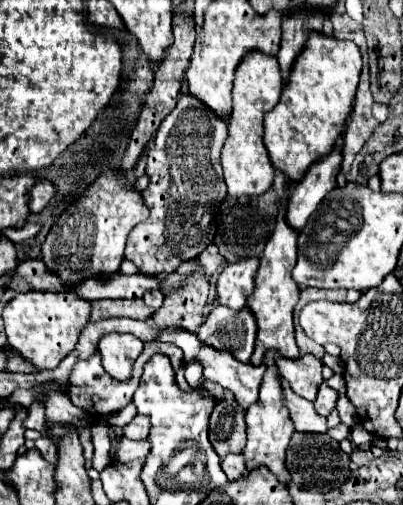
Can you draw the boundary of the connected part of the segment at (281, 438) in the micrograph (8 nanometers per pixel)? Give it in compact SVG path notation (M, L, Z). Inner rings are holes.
M268 351L266 361L264 361L268 369L266 369L266 375L264 375L264 381L260 387L260 403L252 405L246 411L246 437L248 437L248 441L246 441L242 455L246 459L248 471L264 465L278 477L280 483L288 483L290 475L286 471L286 449L288 449L290 437L294 433L294 427L292 427L288 409L284 407L284 401L282 401L282 387L280 387L276 365L274 365L274 357L276 357L276 351Z

